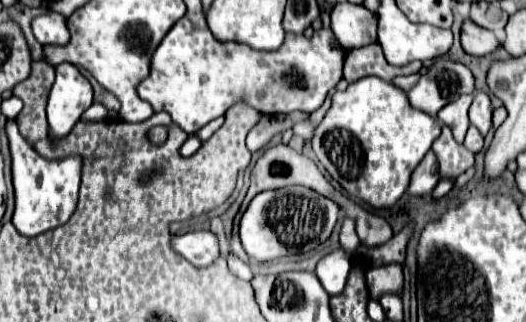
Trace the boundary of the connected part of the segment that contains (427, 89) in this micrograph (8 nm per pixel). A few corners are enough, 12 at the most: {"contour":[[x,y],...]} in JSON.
{"contour":[[436,59],[414,89],[412,107],[436,113],[474,91],[462,63]]}

